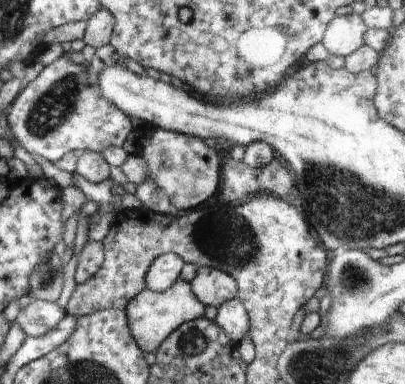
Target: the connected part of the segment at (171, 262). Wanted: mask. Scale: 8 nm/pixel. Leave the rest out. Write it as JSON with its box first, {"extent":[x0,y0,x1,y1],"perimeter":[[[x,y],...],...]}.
{"extent":[145,253,185,292],"perimeter":[[[164,253],[156,257],[146,273],[145,288],[156,292],[170,289],[180,279],[184,265],[185,262],[174,253]]]}

